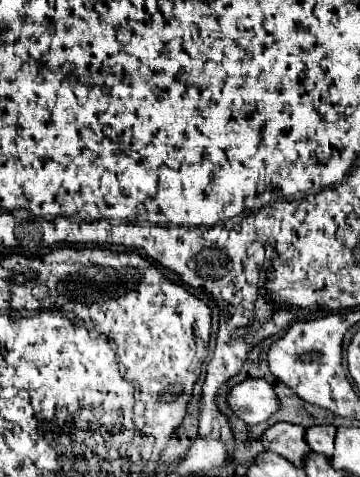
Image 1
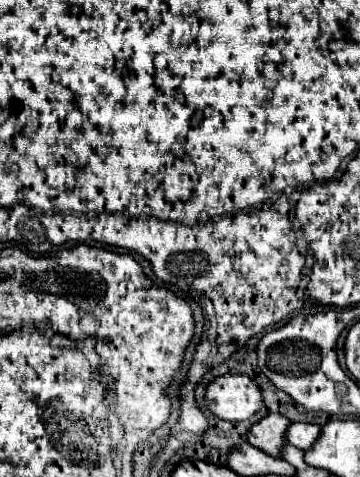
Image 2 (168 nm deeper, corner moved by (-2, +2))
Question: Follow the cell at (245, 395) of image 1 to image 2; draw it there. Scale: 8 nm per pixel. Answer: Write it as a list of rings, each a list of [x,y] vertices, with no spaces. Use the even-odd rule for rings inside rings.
[[[224,374],[208,384],[204,402],[220,420],[238,422],[254,416],[262,408],[262,392],[248,376]]]

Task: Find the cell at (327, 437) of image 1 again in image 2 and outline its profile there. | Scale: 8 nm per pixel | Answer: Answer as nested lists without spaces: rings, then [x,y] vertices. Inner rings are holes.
[[[290,424],[286,432],[286,442],[296,448],[308,450],[318,438],[318,434],[320,434],[320,426],[316,424]]]

